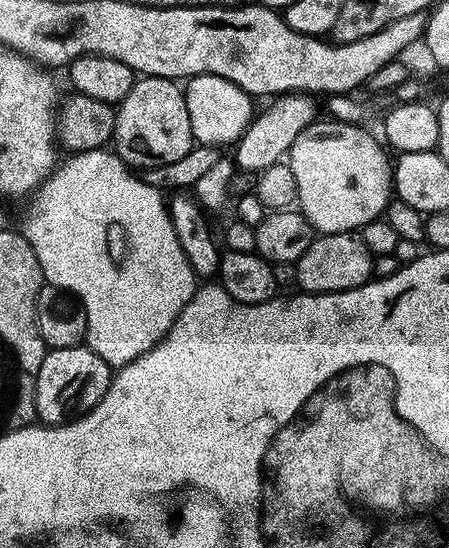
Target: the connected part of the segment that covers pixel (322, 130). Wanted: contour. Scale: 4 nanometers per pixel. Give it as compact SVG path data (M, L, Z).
M325 119L302 130L286 157L290 170L294 170L294 182L298 182L298 208L317 233L356 232L387 213L394 199L394 160L389 149L367 132L367 127Z

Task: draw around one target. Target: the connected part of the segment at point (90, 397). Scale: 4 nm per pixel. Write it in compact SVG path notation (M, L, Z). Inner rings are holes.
M87 345L78 347L51 348L45 351L42 365L35 375L35 408L37 419L44 425L58 425L76 419L84 415L101 400L103 394L109 388L112 377L112 369L109 364L102 361L98 354L94 354Z

